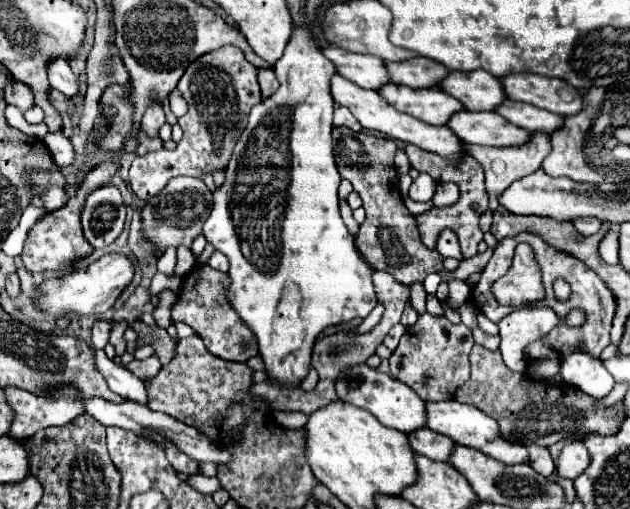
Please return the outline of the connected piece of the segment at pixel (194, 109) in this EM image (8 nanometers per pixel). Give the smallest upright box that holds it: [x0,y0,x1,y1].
[129,47,261,201]

